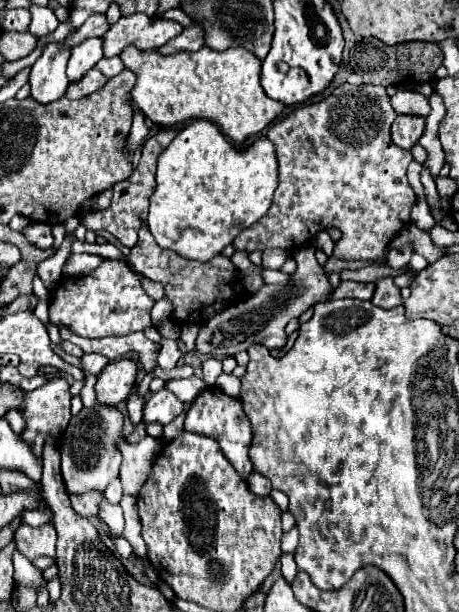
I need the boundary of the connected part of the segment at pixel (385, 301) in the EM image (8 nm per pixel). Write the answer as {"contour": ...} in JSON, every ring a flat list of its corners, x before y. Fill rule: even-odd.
{"contour":[[380,278,374,282,376,284,376,294,372,296,372,304,380,306,380,308,394,308,402,304,402,294,400,288,394,284,393,278]]}

